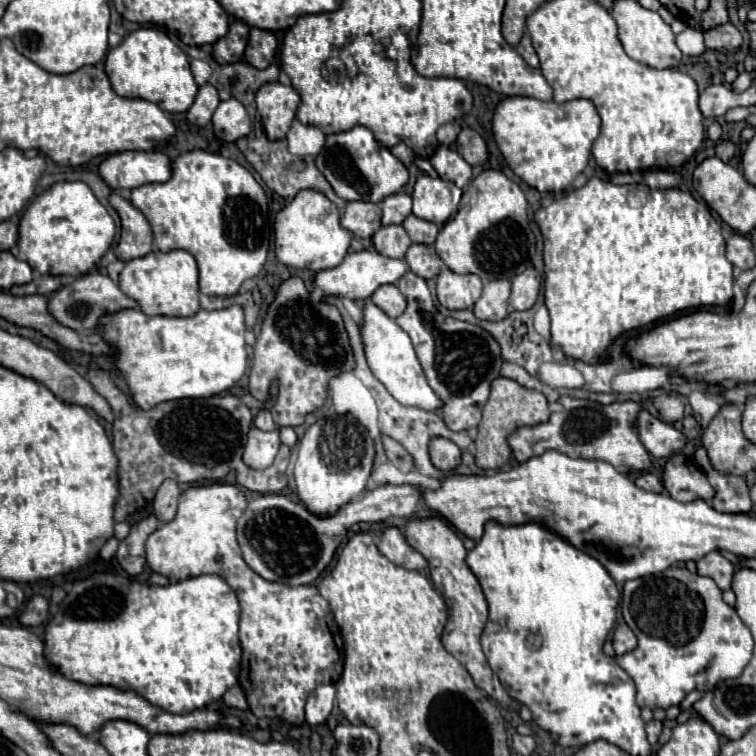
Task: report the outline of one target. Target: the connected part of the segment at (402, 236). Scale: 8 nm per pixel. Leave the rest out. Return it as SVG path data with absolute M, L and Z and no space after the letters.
M381 226L373 234L375 250L389 258L403 258L411 246L411 240L403 226Z

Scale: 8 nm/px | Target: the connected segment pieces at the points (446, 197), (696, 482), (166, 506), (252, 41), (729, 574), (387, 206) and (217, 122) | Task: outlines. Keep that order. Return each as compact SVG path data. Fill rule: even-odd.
M419 176L413 190L413 214L441 228L457 212L459 194L461 190L449 180ZM455 190L457 190L457 202L455 202Z
M673 454L663 470L663 486L679 502L691 502L697 498L711 500L713 488L705 474L697 470L685 454Z
M165 480L159 486L155 502L153 502L153 508L155 508L155 516L161 522L169 522L169 520L175 518L179 496L181 496L181 490L179 490L179 484L175 480Z
M251 28L247 48L245 48L245 62L255 68L267 68L275 60L277 52L277 38L261 28Z
M709 552L701 560L697 560L697 572L699 576L713 578L721 590L729 590L735 570L733 570L733 564L725 556L721 556L719 552Z
M399 192L393 196L387 196L381 202L381 210L383 210L383 224L401 224L409 214L411 214L411 196Z
M235 98L221 102L213 114L213 130L223 142L235 142L247 136L251 132L251 120L245 106Z

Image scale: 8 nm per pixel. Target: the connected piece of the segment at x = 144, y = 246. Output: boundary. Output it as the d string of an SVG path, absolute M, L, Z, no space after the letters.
M119 192L111 194L109 204L117 210L117 214L121 218L121 240L115 248L117 258L131 260L131 258L149 254L153 248L153 232L151 232L147 218L143 216L143 212L137 210Z

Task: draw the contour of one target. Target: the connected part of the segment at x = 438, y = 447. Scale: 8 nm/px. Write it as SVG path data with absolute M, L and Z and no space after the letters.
M433 438L429 444L429 454L433 466L443 472L455 470L461 464L461 450L451 440L445 438Z

